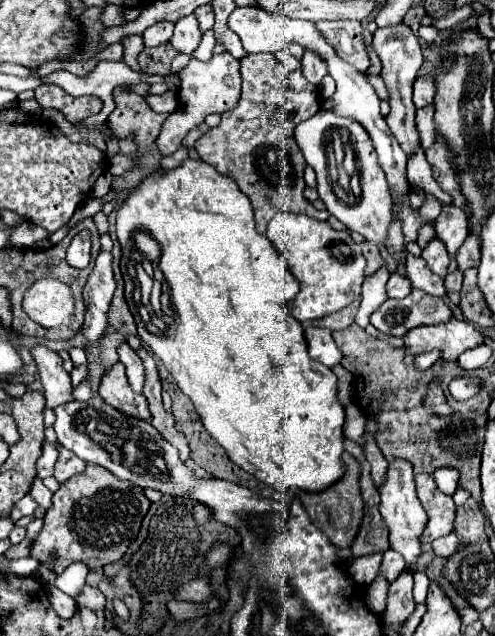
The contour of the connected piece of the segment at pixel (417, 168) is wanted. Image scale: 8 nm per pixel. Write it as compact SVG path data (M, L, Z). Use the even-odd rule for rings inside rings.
M417 150L415 154L409 156L407 178L409 178L409 182L411 182L413 188L421 188L423 192L431 192L431 194L433 194L437 200L441 200L441 202L451 202L451 196L443 194L443 190L439 190L437 182L433 180L431 166L427 164L423 150Z

